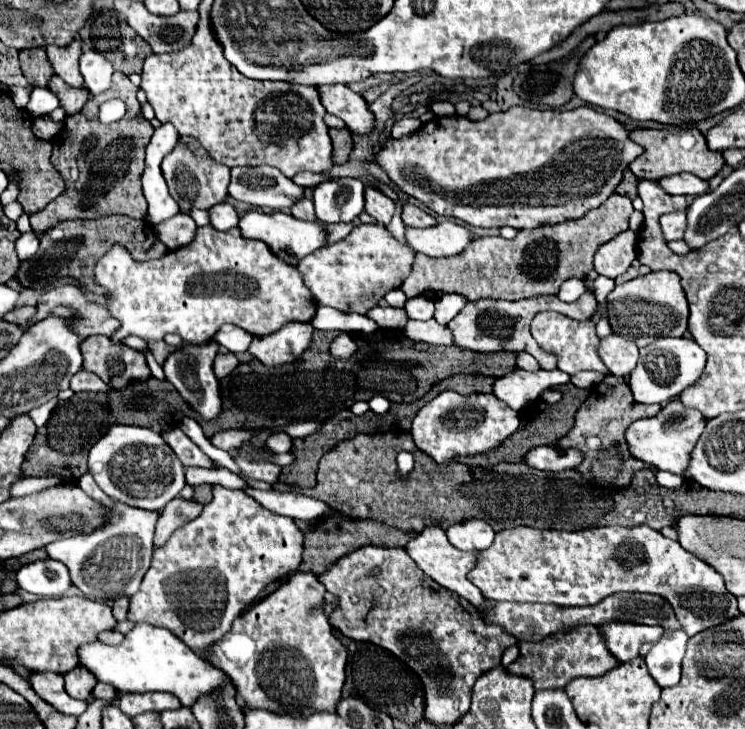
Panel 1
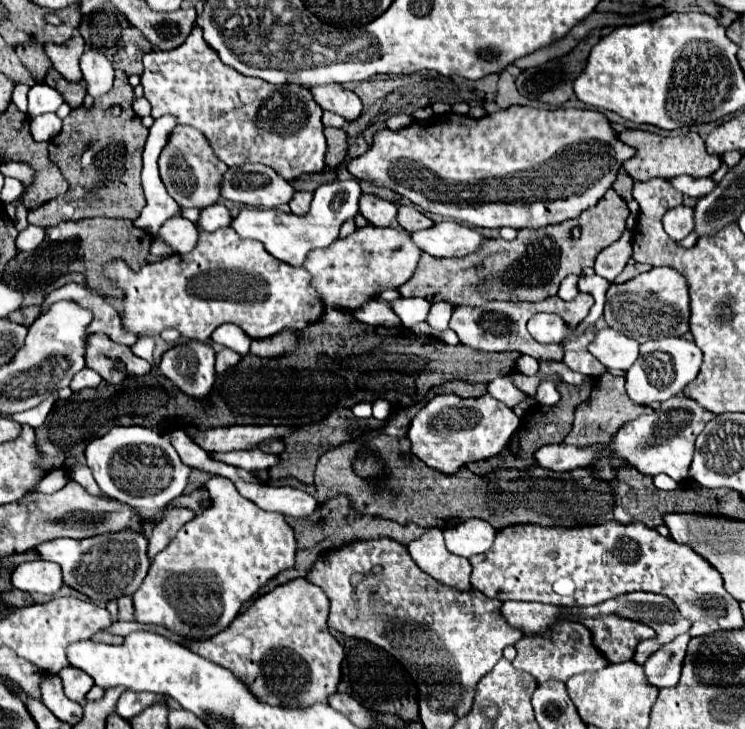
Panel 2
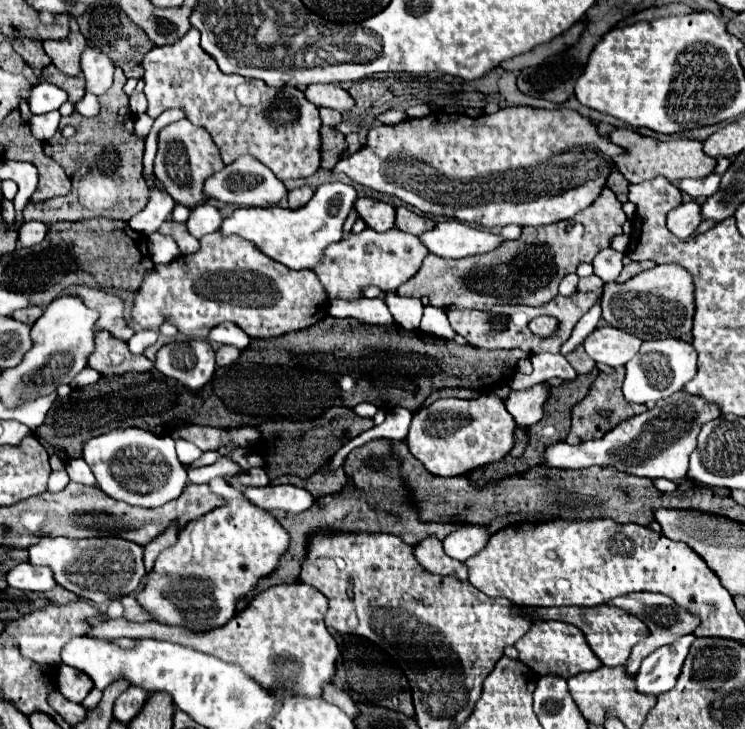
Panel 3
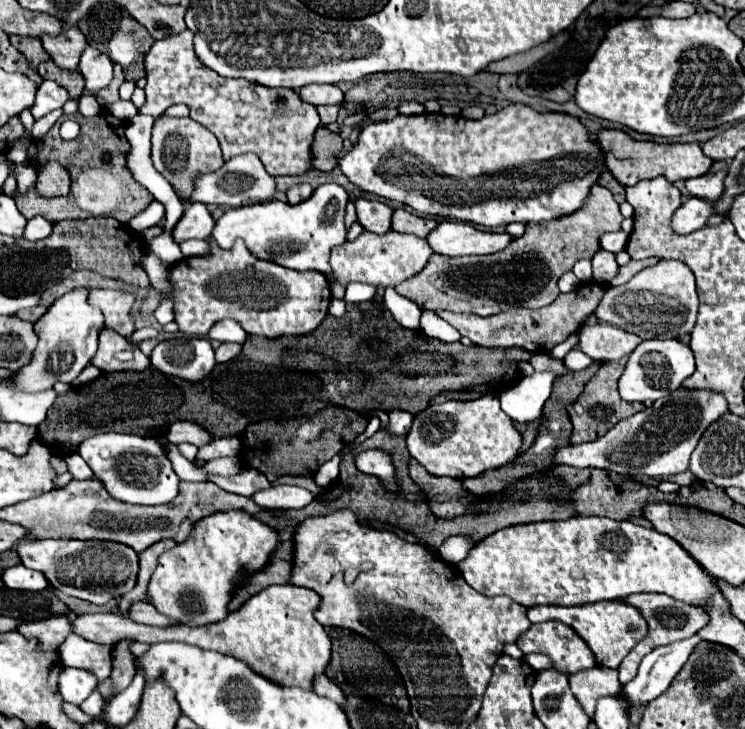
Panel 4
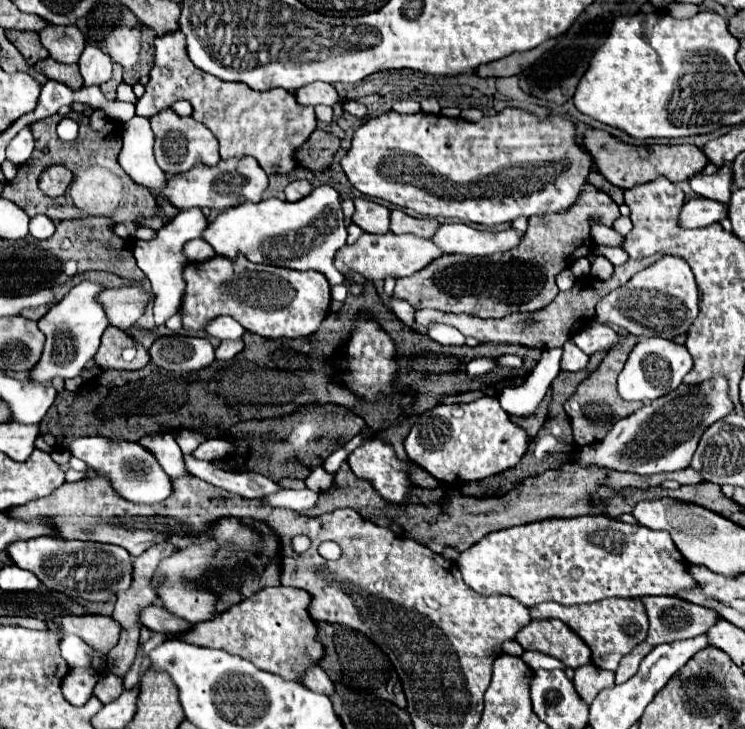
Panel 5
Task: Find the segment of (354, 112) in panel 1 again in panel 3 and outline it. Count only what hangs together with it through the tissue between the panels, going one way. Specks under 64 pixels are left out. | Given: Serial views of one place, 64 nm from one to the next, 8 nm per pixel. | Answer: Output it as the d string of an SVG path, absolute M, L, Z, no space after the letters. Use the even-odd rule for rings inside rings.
M310 84L304 90L304 96L318 108L326 106L326 108L334 108L340 112L354 108L352 96L338 84Z

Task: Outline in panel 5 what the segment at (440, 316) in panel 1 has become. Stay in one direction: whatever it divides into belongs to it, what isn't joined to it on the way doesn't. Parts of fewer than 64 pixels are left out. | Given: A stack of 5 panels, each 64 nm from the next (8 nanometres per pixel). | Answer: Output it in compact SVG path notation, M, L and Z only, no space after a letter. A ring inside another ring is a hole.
M432 324L430 326L430 332L428 332L430 338L434 338L436 342L444 344L444 346L460 346L466 342L466 338L452 326L446 326L446 324Z

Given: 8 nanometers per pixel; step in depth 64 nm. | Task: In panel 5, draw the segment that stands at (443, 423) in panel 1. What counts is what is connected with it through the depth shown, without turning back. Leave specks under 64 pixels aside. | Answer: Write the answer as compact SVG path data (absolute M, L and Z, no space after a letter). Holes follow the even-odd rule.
M482 396L470 404L440 404L420 416L414 418L412 430L404 440L404 450L410 462L424 468L430 476L434 476L438 482L458 488L464 482L480 482L492 474L500 474L512 466L516 466L522 456L526 454L530 444L530 436L524 428L514 424L510 416L502 410L498 398Z

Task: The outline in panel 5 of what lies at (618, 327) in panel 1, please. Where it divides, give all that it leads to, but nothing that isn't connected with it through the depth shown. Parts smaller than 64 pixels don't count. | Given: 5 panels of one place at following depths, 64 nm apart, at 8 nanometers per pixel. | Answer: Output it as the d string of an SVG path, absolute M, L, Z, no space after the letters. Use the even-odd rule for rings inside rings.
M664 256L652 266L644 268L624 286L612 290L596 306L596 318L602 324L616 324L622 330L640 338L668 338L674 340L688 332L698 316L698 288L690 266L678 256Z

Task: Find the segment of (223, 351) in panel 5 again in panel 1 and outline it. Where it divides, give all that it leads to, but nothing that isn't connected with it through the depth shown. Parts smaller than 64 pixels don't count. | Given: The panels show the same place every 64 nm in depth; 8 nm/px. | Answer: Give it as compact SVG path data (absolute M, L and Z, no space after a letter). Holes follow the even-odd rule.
M228 352L228 354L218 354L216 360L214 360L214 372L216 372L216 378L228 376L238 364L240 364L240 362L238 362L238 358L236 358L232 352Z

